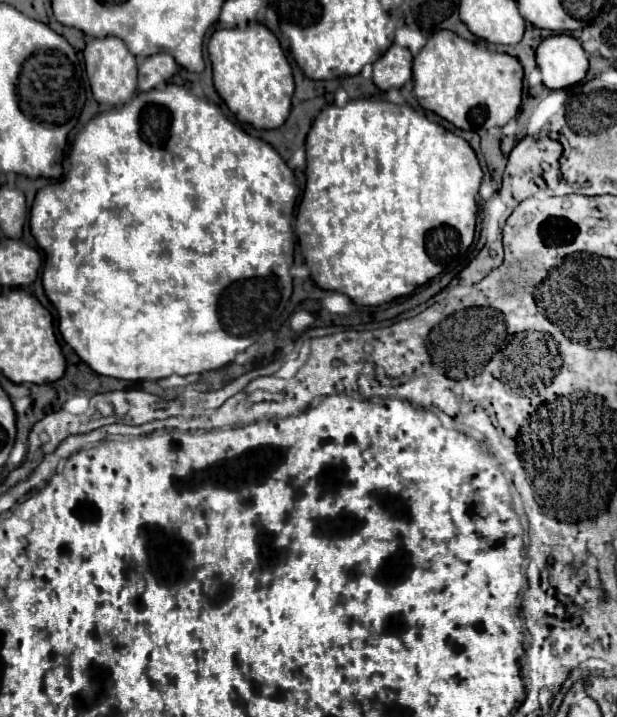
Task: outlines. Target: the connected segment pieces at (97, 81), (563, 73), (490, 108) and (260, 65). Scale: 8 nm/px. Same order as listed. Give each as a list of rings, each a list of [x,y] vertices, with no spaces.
[[[116,36],[92,38],[84,48],[84,64],[86,76],[90,80],[90,88],[94,100],[106,106],[126,104],[136,92],[136,58],[128,52],[126,44]]]
[[[552,34],[536,48],[542,82],[550,90],[578,84],[588,72],[588,54],[570,34]]]
[[[450,30],[434,32],[414,56],[412,78],[418,104],[460,130],[504,126],[516,116],[522,100],[522,66],[514,56],[478,48]]]
[[[252,22],[244,30],[242,28],[216,30],[208,42],[208,56],[212,62],[216,92],[224,98],[226,106],[240,122],[252,124],[254,128],[268,128],[268,130],[280,128],[286,122],[290,114],[290,100],[294,94],[294,78],[292,78],[290,64],[280,48],[278,38],[264,24]]]

